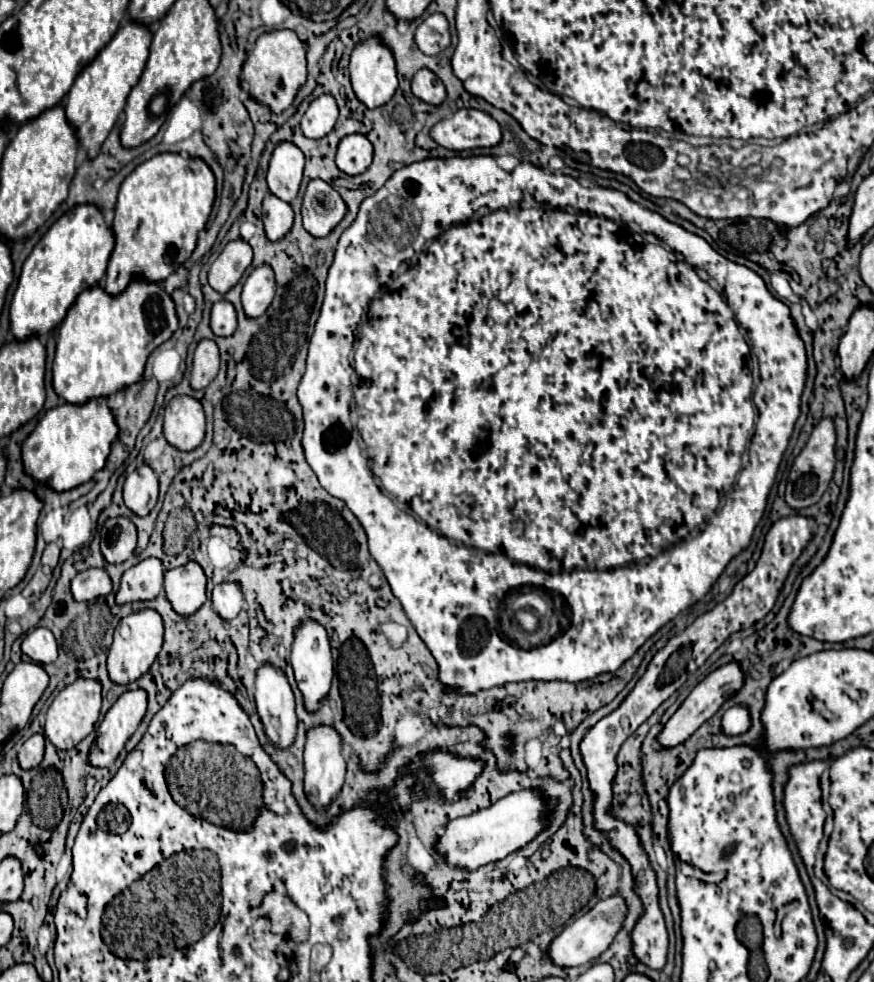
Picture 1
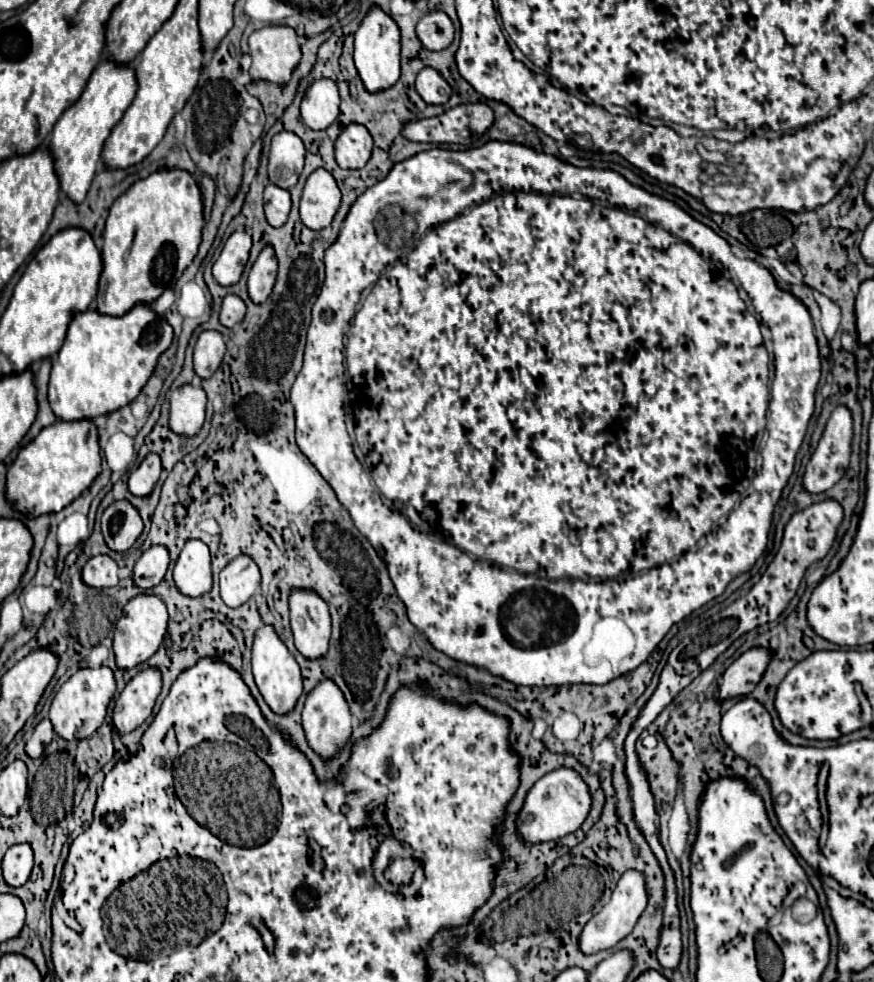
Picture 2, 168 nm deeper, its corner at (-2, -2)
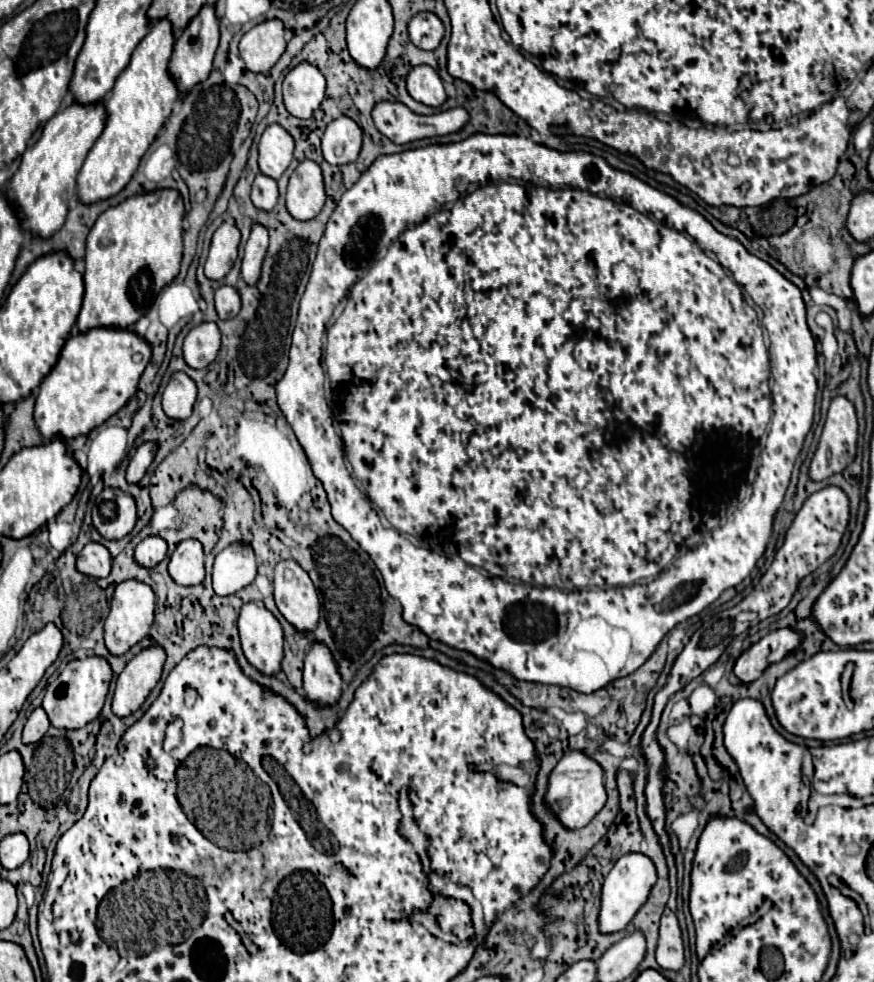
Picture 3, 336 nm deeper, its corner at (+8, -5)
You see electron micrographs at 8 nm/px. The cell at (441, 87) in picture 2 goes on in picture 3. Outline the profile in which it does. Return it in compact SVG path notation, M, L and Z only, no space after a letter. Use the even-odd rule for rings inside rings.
M415 66L407 76L407 92L425 106L441 106L447 96L439 74L431 66Z

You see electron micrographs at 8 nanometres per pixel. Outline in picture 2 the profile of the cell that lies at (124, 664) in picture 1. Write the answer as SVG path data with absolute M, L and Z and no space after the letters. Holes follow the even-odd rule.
M147 593L133 597L123 607L123 615L119 617L119 621L115 625L113 651L115 651L117 665L121 669L131 669L137 663L147 661L163 643L165 631L167 631L167 607L165 607L165 603L157 595L147 595Z

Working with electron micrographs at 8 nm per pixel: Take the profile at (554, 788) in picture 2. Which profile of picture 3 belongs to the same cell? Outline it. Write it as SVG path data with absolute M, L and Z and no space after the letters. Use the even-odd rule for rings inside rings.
M569 752L565 754L555 770L549 774L547 792L545 792L545 806L549 812L557 816L557 820L567 830L579 830L591 822L591 818L603 808L607 800L603 788L603 770L597 762L589 760L583 752Z

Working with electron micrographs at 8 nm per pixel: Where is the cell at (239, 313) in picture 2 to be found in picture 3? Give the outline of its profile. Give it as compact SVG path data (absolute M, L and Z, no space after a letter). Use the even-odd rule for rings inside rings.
M221 286L215 292L215 310L217 310L221 320L237 316L241 310L241 300L239 300L237 290L231 286Z

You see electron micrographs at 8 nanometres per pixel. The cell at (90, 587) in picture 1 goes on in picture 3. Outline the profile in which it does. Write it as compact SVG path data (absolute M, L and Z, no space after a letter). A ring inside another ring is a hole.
M87 544L77 556L77 570L91 578L107 578L111 572L111 554L101 544Z

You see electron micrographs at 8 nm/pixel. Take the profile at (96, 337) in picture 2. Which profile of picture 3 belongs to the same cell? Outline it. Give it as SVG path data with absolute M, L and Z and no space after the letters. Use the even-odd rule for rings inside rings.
M91 328L89 332L71 334L51 368L51 372L43 378L37 390L37 404L35 404L35 422L45 440L61 434L63 438L75 438L81 434L89 434L95 426L103 424L107 418L117 414L137 392L139 378L147 364L151 362L153 346L139 336L137 332L123 330L123 328Z

